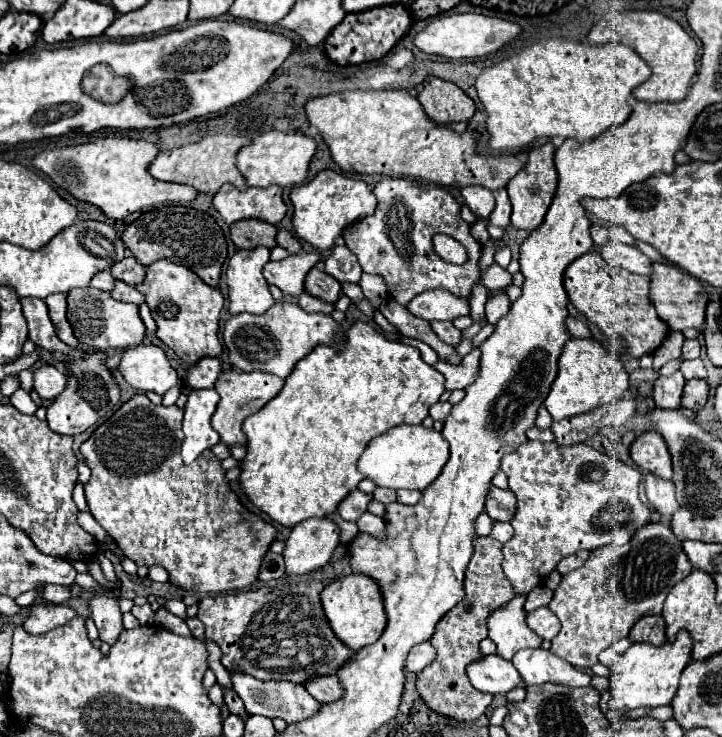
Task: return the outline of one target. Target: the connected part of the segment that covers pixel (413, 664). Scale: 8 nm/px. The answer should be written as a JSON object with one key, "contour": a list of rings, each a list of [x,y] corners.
{"contour":[[[429,642],[417,644],[417,646],[411,648],[411,652],[407,656],[407,670],[417,674],[417,672],[425,670],[435,658],[437,658],[437,650]]]}

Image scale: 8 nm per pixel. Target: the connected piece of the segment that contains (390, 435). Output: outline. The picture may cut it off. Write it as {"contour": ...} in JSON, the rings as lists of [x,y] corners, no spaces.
{"contour":[[[402,424],[373,438],[367,444],[363,456],[359,458],[359,472],[381,488],[425,490],[441,474],[447,460],[449,460],[449,444],[439,432],[429,430],[422,424]]]}

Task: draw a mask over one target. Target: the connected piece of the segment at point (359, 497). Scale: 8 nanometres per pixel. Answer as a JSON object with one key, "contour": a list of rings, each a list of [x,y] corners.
{"contour":[[[353,490],[345,500],[339,502],[337,514],[339,514],[343,520],[355,522],[355,520],[367,510],[367,504],[369,504],[371,500],[373,500],[371,496],[363,494],[363,492],[359,492],[359,490]]]}

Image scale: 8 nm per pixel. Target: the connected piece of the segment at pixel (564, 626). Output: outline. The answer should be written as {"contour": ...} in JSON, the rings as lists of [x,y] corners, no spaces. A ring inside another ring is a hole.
{"contour":[[[649,522],[625,546],[605,546],[593,550],[585,566],[581,566],[577,572],[571,572],[571,576],[563,576],[553,600],[549,602],[551,612],[555,612],[555,616],[561,620],[561,632],[551,640],[551,652],[567,660],[571,666],[591,668],[593,664],[597,664],[599,652],[615,644],[619,638],[629,636],[631,626],[641,616],[661,614],[663,600],[669,594],[669,588],[673,588],[673,584],[677,584],[677,580],[683,580],[689,572],[691,562],[687,560],[681,542],[669,526],[659,522]]]}

